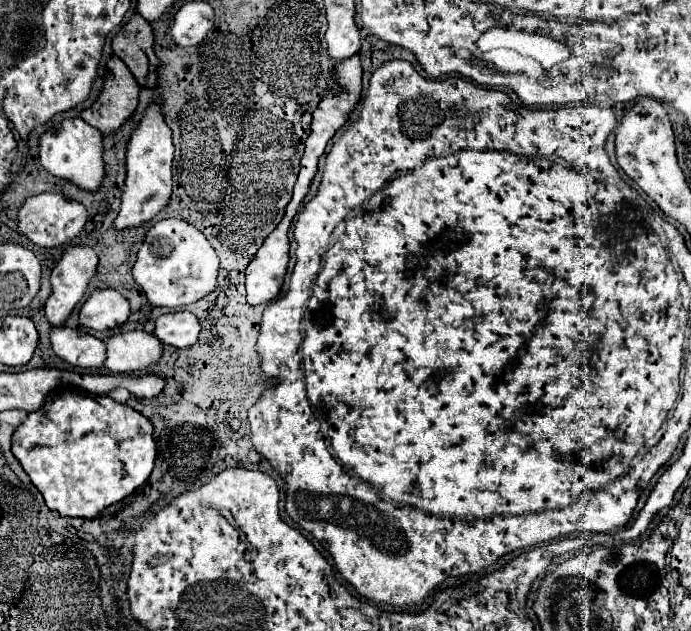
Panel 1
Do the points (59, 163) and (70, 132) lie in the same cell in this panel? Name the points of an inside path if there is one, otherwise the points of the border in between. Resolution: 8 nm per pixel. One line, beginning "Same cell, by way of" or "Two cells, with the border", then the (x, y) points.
Same cell, by way of (57, 159)

